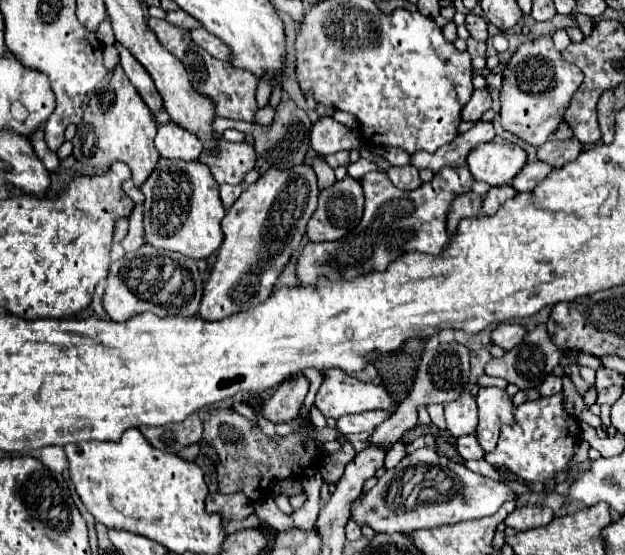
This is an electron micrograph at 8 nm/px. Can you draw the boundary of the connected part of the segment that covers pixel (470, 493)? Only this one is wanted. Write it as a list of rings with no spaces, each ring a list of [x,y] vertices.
[[[451,462],[450,464],[443,464],[444,466],[451,467],[451,471],[455,474],[455,477],[462,480],[462,485],[453,498],[445,498],[441,500],[439,504],[437,502],[425,502],[425,504],[419,504],[415,506],[413,510],[401,510],[401,508],[393,508],[391,506],[391,488],[393,488],[393,470],[385,472],[377,486],[371,488],[367,492],[367,496],[363,500],[355,500],[353,506],[351,506],[351,516],[357,520],[357,524],[371,524],[371,528],[379,534],[379,532],[413,532],[413,530],[419,530],[419,528],[435,528],[435,526],[441,526],[441,524],[455,524],[455,522],[461,522],[461,520],[473,520],[473,518],[483,518],[483,516],[491,516],[499,510],[499,506],[507,500],[513,500],[515,494],[505,488],[503,484],[495,482],[495,480],[489,480],[481,474],[475,474],[471,472],[464,464]]]

